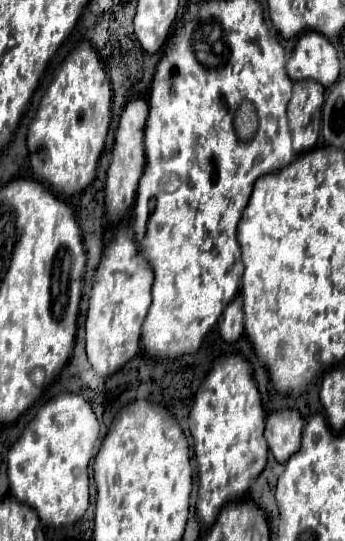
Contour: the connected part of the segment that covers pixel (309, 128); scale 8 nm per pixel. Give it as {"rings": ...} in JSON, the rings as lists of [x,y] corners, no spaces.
{"rings":[[[312,80],[294,82],[292,100],[288,102],[288,124],[290,124],[290,134],[294,142],[294,154],[302,154],[314,148],[320,134],[322,104],[324,104],[324,86],[320,86],[320,82],[312,82]]]}

